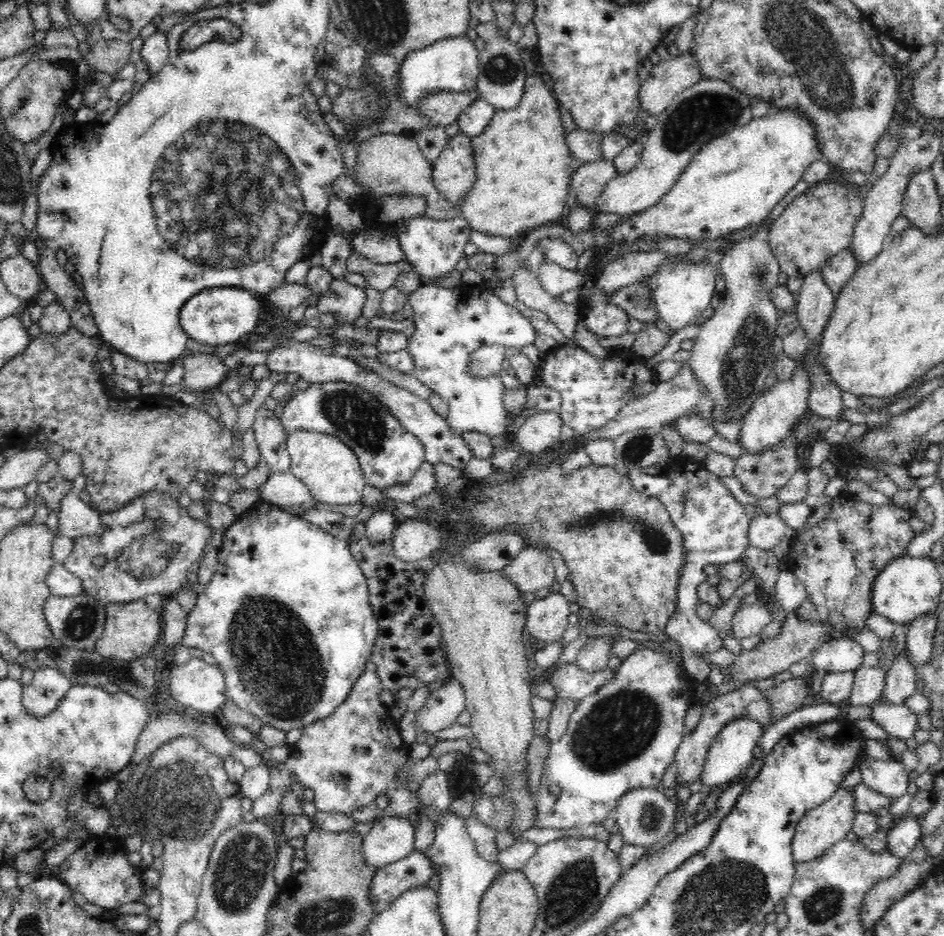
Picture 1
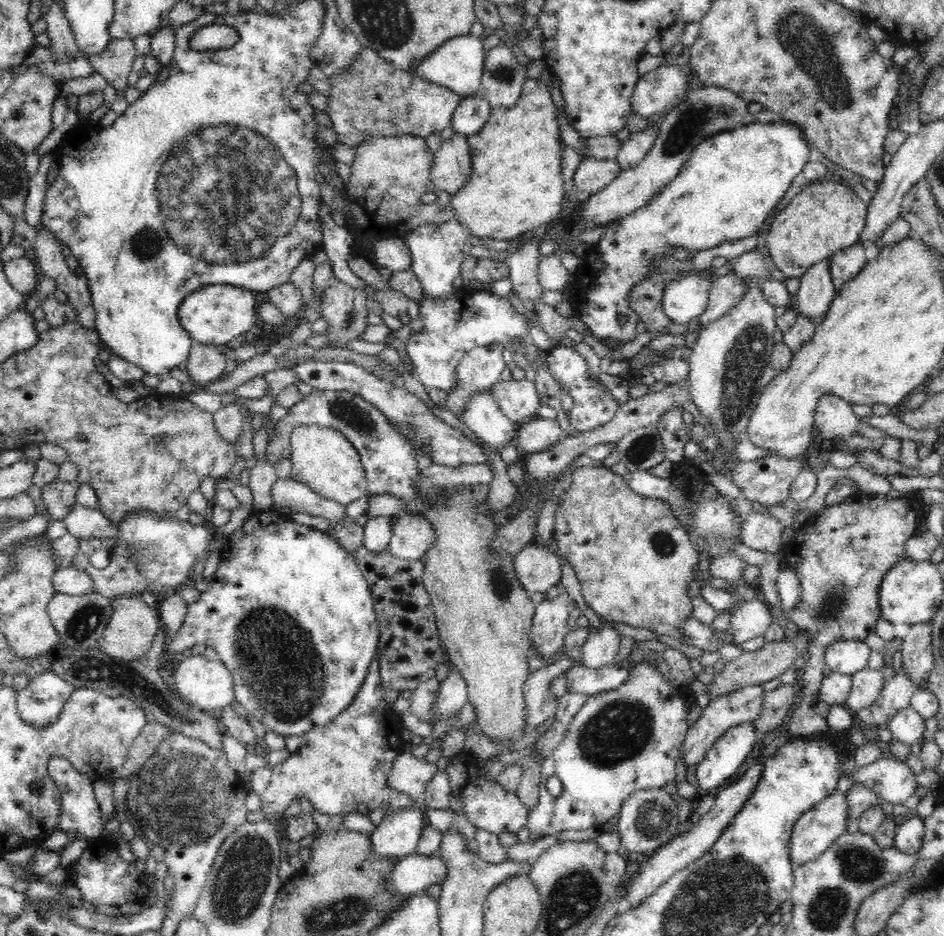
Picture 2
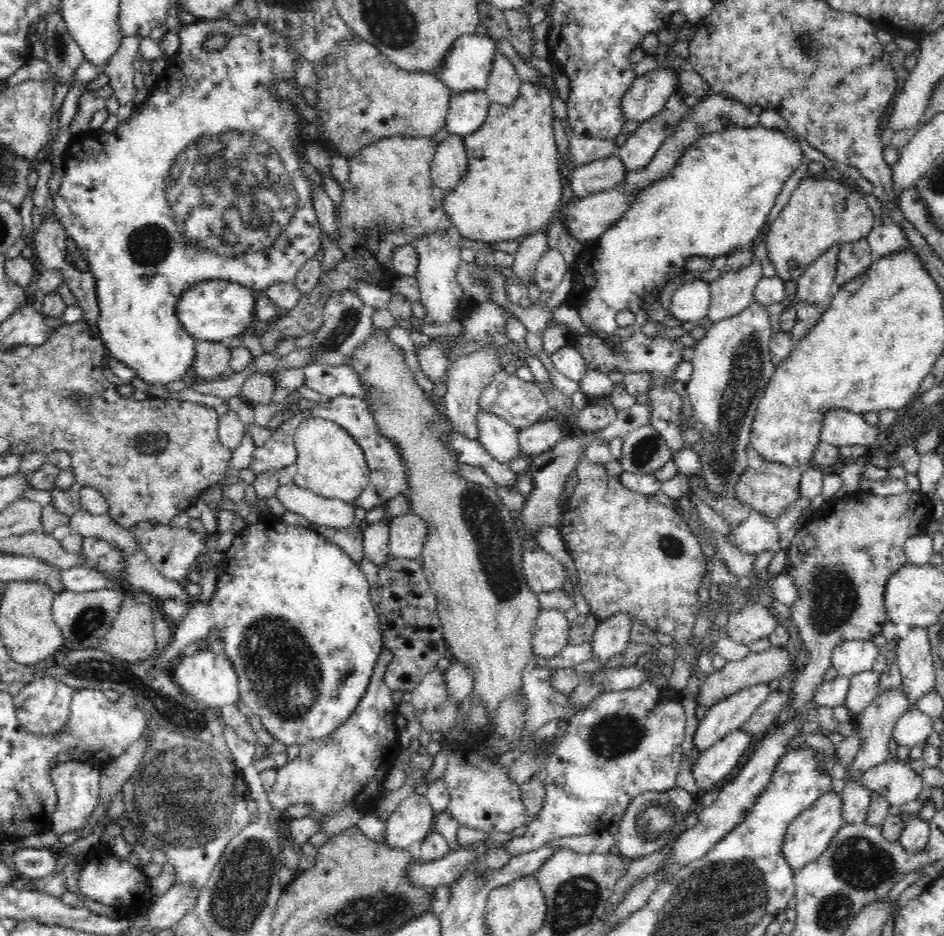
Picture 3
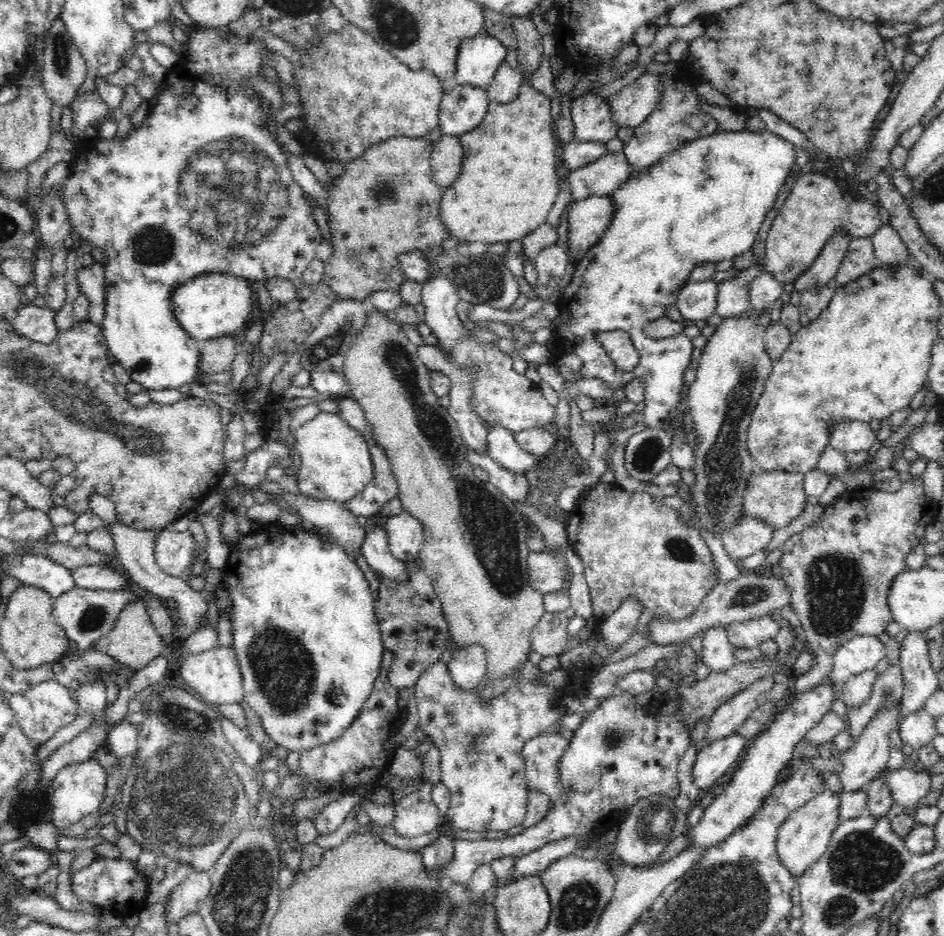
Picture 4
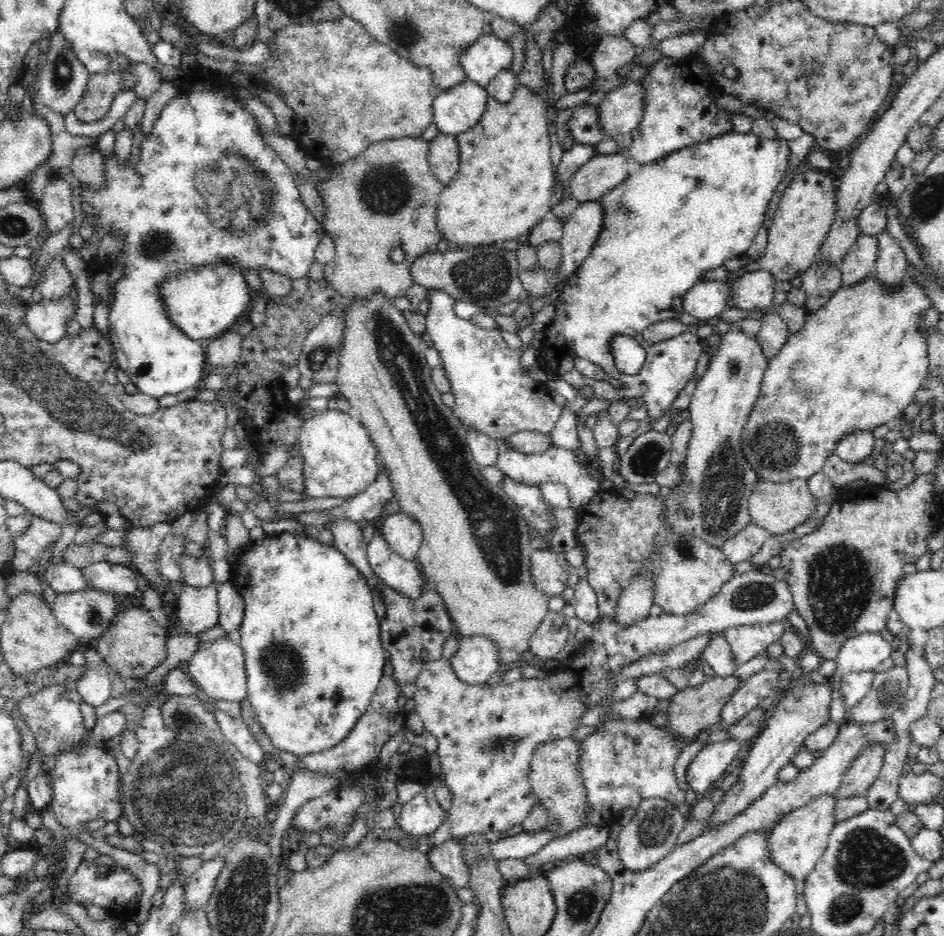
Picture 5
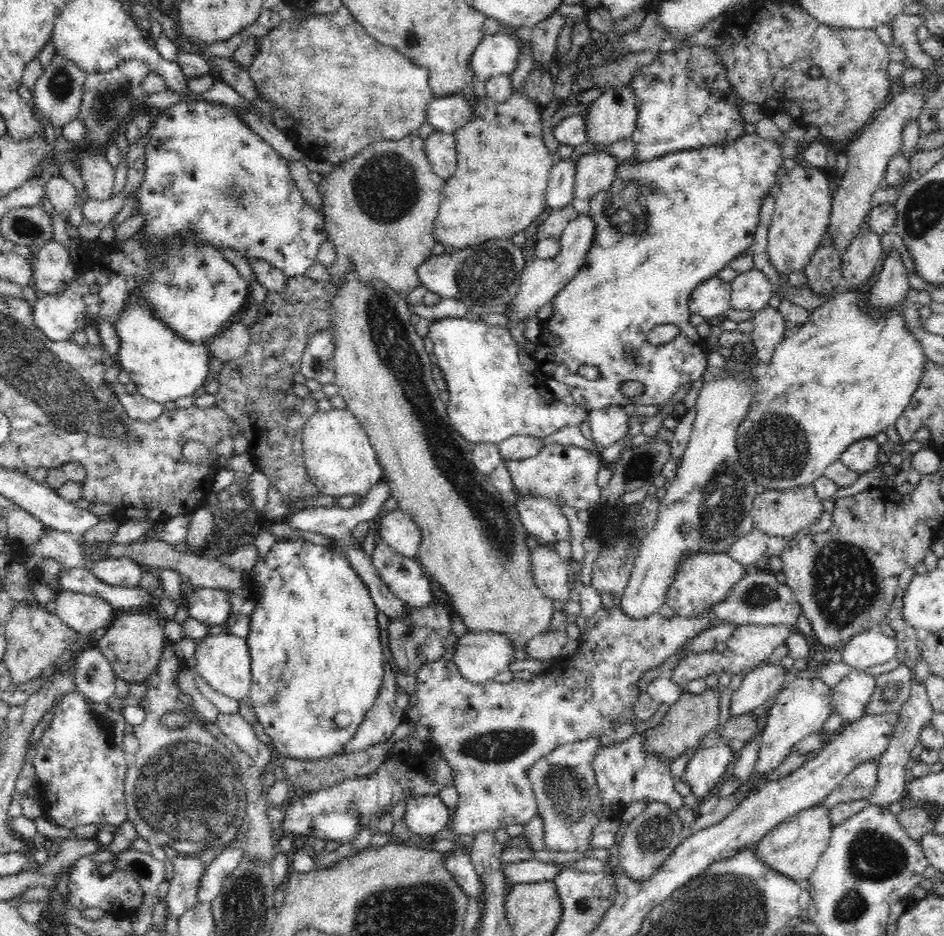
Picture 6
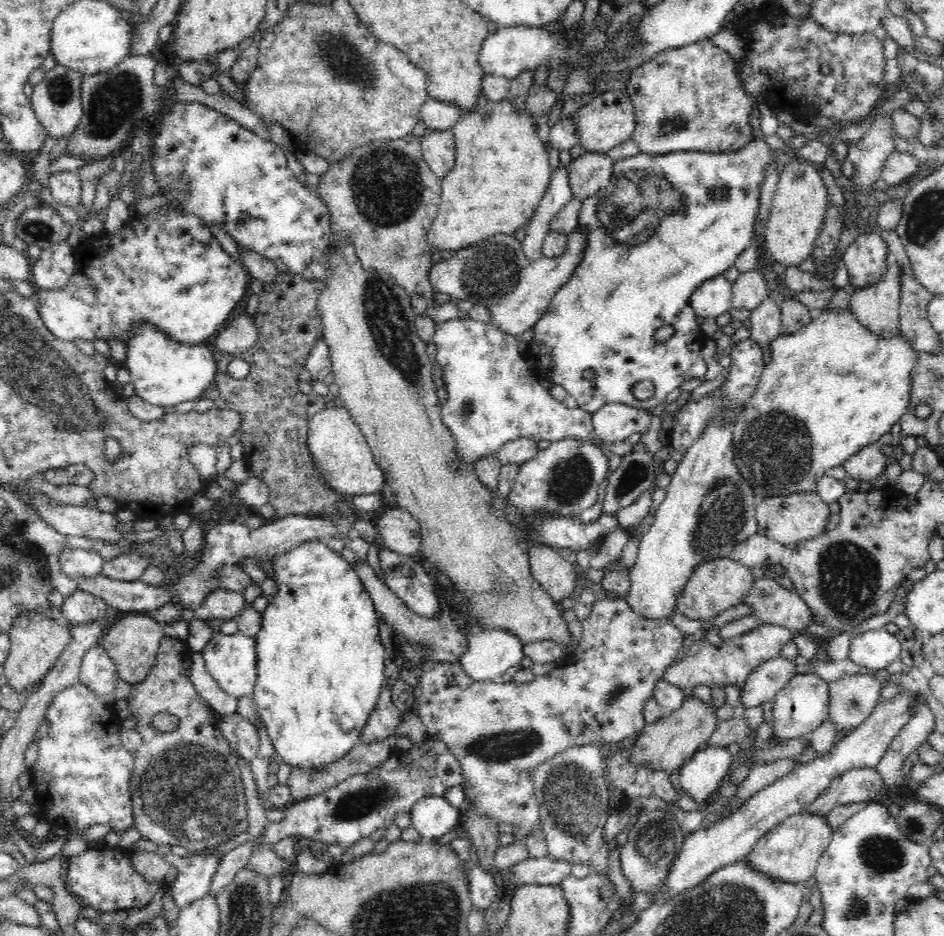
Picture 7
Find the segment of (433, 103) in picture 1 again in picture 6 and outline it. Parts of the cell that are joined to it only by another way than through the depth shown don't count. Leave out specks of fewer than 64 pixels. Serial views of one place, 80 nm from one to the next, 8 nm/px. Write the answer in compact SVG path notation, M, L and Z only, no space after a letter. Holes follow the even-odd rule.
M340 6L336 12L332 14L318 14L316 16L308 16L308 18L294 18L292 21L282 22L278 28L272 29L264 37L257 39L258 52L255 60L250 64L251 79L255 84L255 88L263 98L273 103L274 108L280 108L282 112L287 112L293 120L293 126L289 131L291 139L299 145L306 156L319 157L327 160L333 165L340 162L350 160L356 156L358 152L362 152L366 146L379 140L400 140L410 134L416 133L418 128L426 122L426 110L428 104L435 97L429 85L429 72L427 68L414 64L407 56L396 49L384 46L378 42L373 36L370 36L365 28L352 16L347 6Z

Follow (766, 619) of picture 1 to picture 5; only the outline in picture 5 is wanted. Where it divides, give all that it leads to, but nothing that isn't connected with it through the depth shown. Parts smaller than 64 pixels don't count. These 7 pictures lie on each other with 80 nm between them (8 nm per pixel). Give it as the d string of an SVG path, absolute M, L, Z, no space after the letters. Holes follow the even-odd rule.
M781 621L737 626L724 631L736 665L746 663L754 656L767 654L766 648L779 641L783 634Z

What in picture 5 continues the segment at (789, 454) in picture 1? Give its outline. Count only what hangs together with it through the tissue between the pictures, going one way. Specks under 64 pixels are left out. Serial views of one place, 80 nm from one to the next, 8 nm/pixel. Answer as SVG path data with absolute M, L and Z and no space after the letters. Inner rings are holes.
M758 479L749 498L748 510L751 520L756 525L768 530L773 535L784 534L808 520L814 513L816 496L812 495L804 479L792 479L774 483L768 479Z

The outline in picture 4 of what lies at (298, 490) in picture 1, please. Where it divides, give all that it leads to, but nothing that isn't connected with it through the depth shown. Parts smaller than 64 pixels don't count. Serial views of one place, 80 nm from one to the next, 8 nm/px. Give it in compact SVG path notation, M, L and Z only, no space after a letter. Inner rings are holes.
M283 491L279 496L297 510L303 520L312 522L320 529L328 529L329 539L344 547L352 559L355 560L356 553L362 553L361 546L366 531L341 502L316 499L302 493L296 495L287 491Z

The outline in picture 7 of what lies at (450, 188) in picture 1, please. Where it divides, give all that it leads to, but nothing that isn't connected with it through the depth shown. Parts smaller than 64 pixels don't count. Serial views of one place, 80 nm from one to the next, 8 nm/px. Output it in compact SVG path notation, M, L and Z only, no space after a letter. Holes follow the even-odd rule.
M428 130L420 137L424 160L436 176L446 176L454 168L455 136L453 130Z

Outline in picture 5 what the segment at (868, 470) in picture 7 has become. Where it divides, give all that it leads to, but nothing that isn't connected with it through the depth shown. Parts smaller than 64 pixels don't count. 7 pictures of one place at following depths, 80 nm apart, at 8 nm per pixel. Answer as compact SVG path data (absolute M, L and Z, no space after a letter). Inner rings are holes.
M859 430L848 433L836 445L835 452L845 462L851 464L865 464L871 461L876 439L872 431Z

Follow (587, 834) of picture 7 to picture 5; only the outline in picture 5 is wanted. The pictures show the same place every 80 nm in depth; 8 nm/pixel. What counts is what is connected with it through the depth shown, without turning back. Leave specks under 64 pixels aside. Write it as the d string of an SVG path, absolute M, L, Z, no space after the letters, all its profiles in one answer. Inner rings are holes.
M571 738L552 740L548 744L540 744L536 752L531 754L529 783L538 802L548 810L549 820L558 823L556 839L587 826L587 820L590 819L588 814L592 812L592 807L588 805L588 793L579 773L579 756L582 752L580 746L582 742Z

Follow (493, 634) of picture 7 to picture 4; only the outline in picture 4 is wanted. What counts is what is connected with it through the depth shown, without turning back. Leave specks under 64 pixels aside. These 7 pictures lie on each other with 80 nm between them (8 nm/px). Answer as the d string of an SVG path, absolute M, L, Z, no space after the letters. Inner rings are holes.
M479 644L454 648L451 658L448 669L456 689L468 693L486 676L488 659L486 659L485 648Z

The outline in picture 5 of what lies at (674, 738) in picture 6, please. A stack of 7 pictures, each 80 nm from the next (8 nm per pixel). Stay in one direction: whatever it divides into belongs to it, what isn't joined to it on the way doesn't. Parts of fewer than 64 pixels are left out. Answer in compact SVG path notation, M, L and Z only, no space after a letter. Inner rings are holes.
M715 675L713 678L707 679L706 682L702 682L700 686L688 686L684 690L679 690L676 696L671 699L668 710L669 732L672 732L677 740L687 740L691 744L696 740L696 736L701 730L711 729L720 720L722 708L743 683L733 675L726 676L726 678Z

